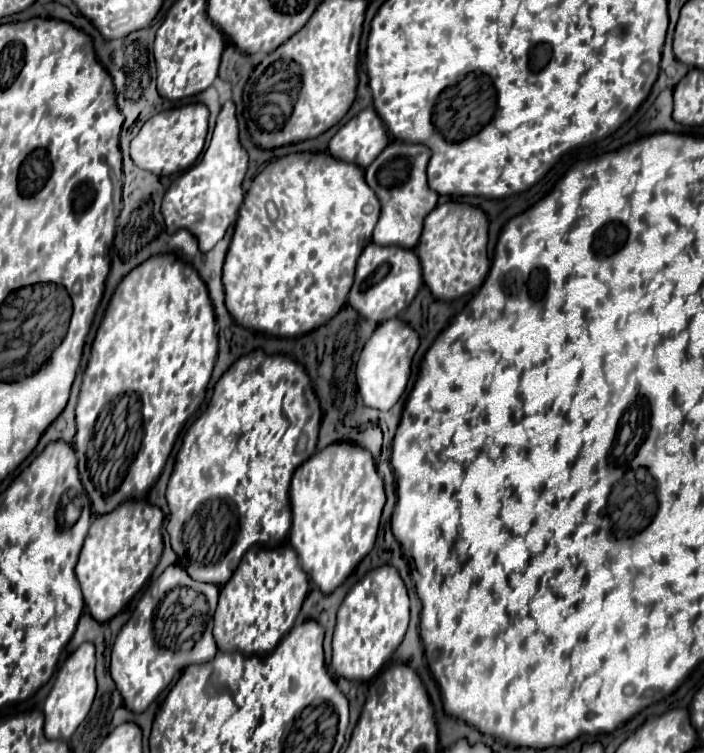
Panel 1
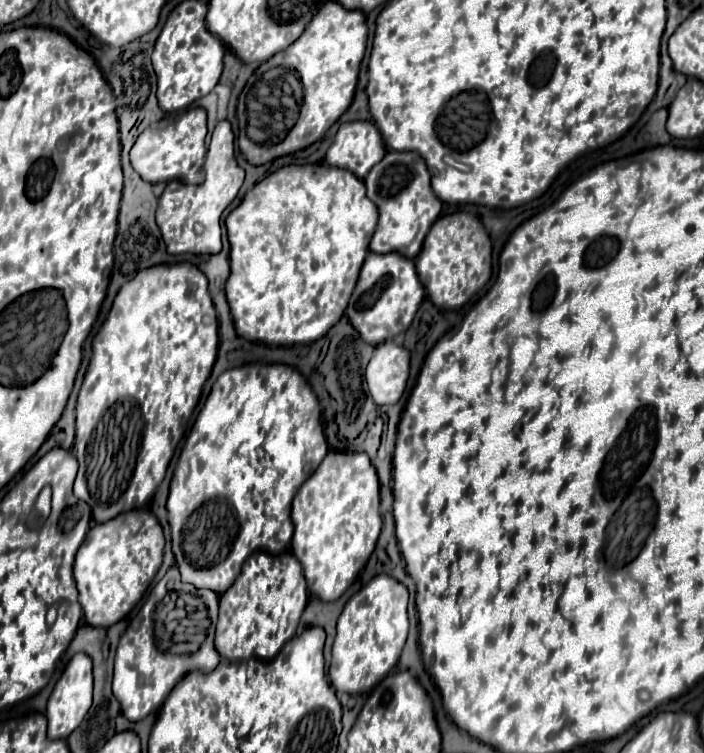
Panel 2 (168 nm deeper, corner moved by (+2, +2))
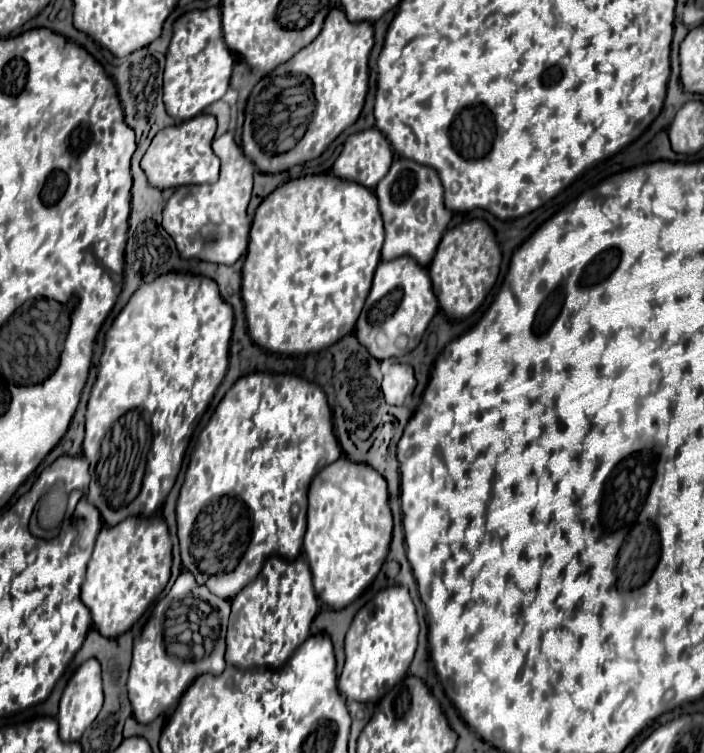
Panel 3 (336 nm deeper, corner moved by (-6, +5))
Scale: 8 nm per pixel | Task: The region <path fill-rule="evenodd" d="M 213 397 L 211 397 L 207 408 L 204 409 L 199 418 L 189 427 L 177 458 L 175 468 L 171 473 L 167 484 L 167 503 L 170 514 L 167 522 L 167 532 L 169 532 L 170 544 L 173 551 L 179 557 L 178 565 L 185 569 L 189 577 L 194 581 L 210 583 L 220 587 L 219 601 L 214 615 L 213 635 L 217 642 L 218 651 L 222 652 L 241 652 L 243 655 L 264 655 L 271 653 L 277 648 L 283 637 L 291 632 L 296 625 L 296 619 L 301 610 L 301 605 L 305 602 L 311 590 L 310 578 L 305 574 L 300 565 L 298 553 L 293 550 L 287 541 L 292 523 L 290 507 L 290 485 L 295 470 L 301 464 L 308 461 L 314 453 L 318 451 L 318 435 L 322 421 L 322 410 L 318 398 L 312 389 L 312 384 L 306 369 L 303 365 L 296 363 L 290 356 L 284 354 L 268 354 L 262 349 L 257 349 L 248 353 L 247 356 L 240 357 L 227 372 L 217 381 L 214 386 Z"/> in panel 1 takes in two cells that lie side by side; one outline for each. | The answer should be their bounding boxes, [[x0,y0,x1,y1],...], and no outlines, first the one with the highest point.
[[166,349,322,588],[213,543,311,655]]

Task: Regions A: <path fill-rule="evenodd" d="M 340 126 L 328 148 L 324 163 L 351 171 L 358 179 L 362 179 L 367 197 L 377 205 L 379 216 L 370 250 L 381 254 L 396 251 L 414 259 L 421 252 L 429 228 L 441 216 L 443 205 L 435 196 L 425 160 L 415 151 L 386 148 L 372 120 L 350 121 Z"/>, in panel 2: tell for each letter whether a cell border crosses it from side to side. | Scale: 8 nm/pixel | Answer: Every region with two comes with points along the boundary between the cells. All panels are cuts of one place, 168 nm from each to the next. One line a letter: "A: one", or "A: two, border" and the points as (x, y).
A: two, border (388, 148), (383, 157), (363, 179)

